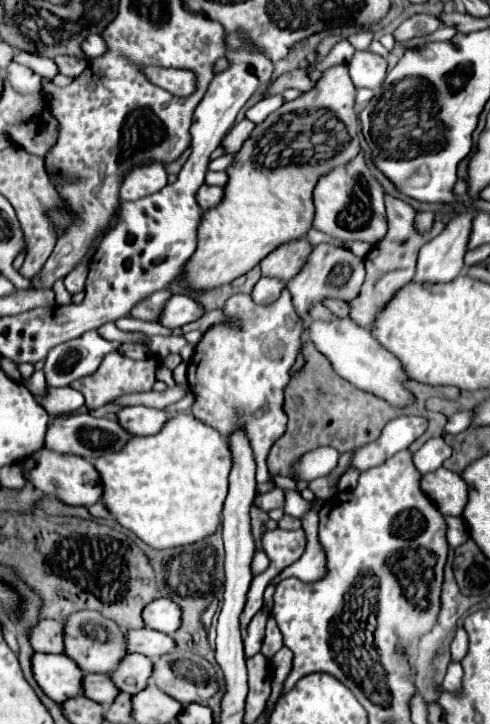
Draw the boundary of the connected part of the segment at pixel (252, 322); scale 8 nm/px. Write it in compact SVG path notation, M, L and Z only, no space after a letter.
M288 289L272 305L258 305L250 295L232 295L222 311L224 317L238 321L238 325L218 323L196 345L188 363L188 383L196 397L192 413L222 435L244 423L258 465L256 481L274 483L266 467L266 455L286 429L286 413L282 411L284 387L290 381L290 369L300 351L304 321L296 313Z

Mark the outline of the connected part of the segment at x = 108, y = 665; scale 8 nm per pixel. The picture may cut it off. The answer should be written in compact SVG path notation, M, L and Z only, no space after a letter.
M76 611L64 619L64 655L74 659L84 673L108 673L126 655L124 631L98 611Z

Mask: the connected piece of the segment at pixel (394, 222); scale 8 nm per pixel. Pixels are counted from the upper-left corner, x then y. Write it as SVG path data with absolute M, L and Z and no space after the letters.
M386 195L386 211L388 211L388 233L366 255L366 281L362 285L360 295L348 303L350 305L350 317L362 327L370 327L370 323L374 321L378 311L394 297L394 293L400 287L404 287L406 283L412 281L414 271L416 271L416 257L418 257L420 247L424 243L428 243L430 239L434 239L444 229L444 223L436 221L430 231L418 233L414 229L416 209L410 203L406 203L402 199L396 199L392 195Z

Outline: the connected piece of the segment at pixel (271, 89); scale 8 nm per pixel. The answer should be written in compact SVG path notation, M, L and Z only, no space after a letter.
M304 69L286 71L286 73L282 73L280 77L276 77L276 79L268 85L264 97L268 97L268 95L280 95L280 93L286 91L286 89L306 91L306 89L310 89L312 85L314 85L314 81L308 79L308 71L304 71Z

